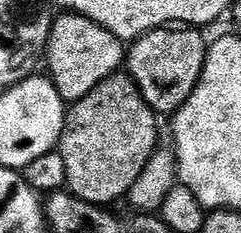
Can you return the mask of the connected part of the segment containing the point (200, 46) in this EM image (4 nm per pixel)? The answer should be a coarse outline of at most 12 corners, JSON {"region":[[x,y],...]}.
{"region":[[184,27],[127,46],[123,72],[153,114],[195,86],[205,42]]}

